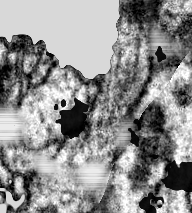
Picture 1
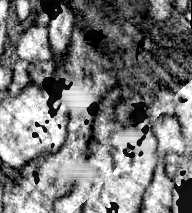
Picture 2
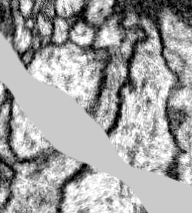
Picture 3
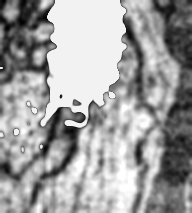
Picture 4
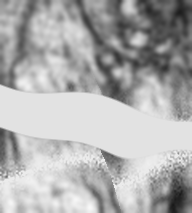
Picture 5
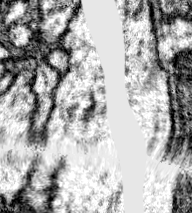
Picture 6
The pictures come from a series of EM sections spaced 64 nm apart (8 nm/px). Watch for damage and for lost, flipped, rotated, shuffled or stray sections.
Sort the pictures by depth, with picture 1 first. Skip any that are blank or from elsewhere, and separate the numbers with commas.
1, 2, 3, 4, 5, 6

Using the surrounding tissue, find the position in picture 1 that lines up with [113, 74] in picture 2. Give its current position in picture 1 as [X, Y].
[140, 64]

